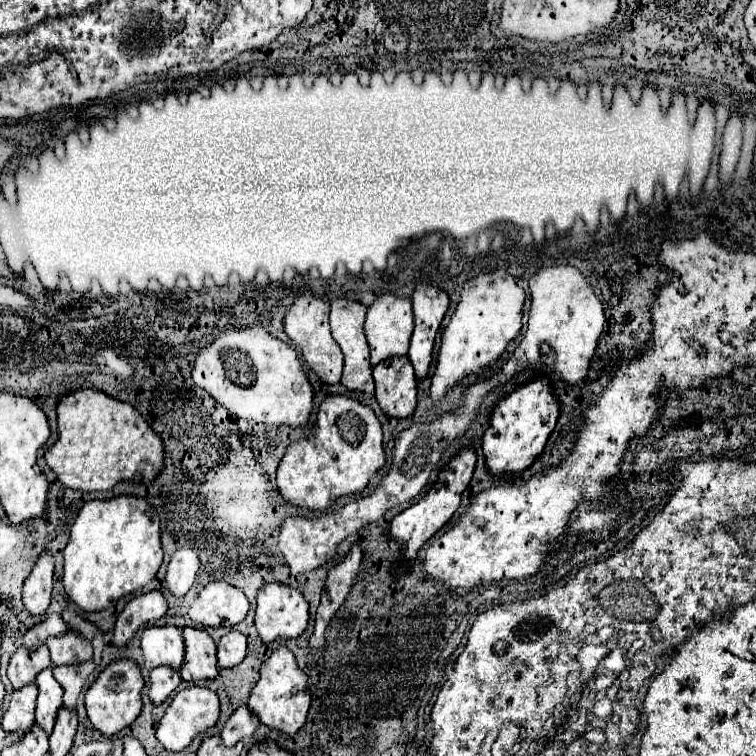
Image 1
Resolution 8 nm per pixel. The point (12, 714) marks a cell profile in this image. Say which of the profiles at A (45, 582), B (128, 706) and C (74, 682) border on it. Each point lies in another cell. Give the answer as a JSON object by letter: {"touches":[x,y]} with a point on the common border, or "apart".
{"A":"apart","B":"apart","C":"apart"}

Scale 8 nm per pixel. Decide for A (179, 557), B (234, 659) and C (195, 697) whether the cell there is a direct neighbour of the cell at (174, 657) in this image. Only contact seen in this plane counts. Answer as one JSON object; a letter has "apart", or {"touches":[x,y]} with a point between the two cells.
{"A":"apart","B":"apart","C":"apart"}

